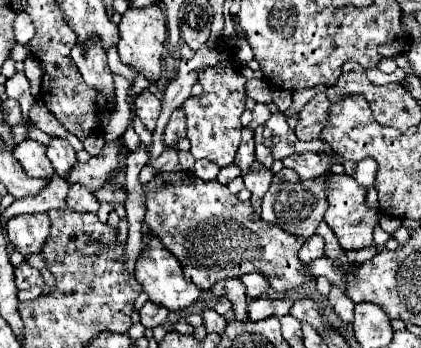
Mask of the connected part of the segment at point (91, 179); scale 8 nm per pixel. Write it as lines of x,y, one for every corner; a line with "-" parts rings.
108,144
108,152
104,150
100,156
92,156
88,162
76,162
74,170
70,170
70,178
66,178
68,184
80,182
86,184
88,190
96,192
102,182
106,180
106,174
112,176
112,172
118,168
118,144

